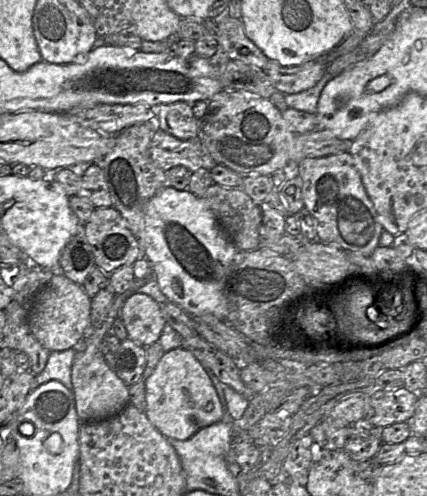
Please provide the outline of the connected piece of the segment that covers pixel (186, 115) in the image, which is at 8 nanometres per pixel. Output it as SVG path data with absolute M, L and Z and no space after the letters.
M187 102L157 105L157 119L160 130L180 140L197 138L199 120Z

